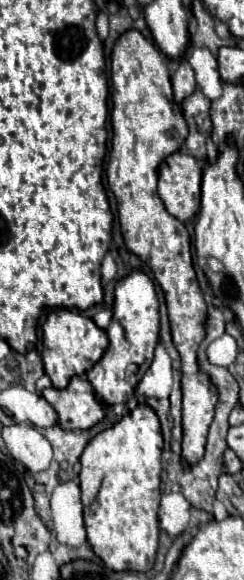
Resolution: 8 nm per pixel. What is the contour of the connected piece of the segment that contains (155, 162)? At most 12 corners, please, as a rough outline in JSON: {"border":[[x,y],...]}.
{"border":[[112,49],[108,185],[126,247],[166,293],[182,357],[182,459],[204,455],[216,387],[190,235],[156,193],[188,137],[164,55]]}

